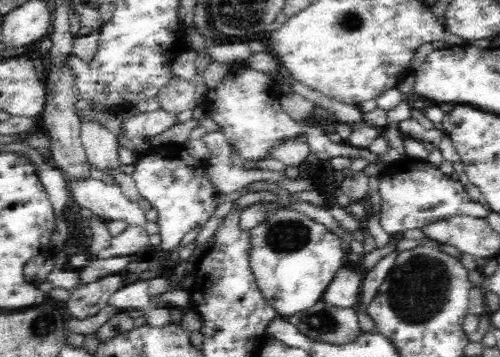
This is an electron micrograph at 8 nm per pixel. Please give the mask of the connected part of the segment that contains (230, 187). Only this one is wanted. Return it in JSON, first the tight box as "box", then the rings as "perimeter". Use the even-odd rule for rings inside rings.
{"box":[202,131,286,194],"perimeter":[[[211,131],[202,139],[211,153],[211,158],[206,162],[209,178],[213,180],[213,184],[222,194],[233,193],[253,181],[277,182],[286,178],[281,172],[272,170],[256,173],[255,171],[246,171],[240,164],[233,167],[230,160],[232,151],[227,143],[228,138],[220,131]]]}

